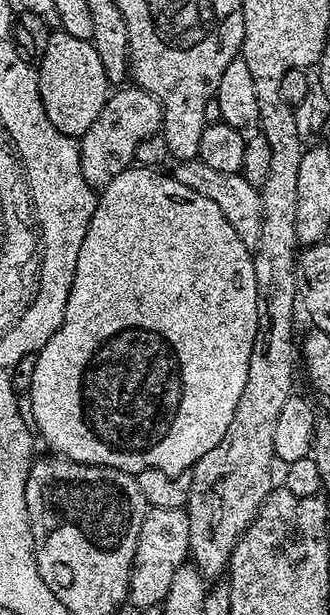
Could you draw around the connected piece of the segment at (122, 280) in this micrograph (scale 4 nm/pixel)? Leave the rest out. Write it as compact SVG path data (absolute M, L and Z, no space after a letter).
M152 167L127 169L122 171L122 175L114 178L99 194L96 210L90 219L90 227L86 231L86 239L82 239L82 251L78 251L78 267L74 267L74 287L70 287L70 299L66 303L66 315L62 319L62 327L58 327L58 331L50 337L48 342L41 347L40 352L36 354L34 383L26 394L26 397L32 401L33 417L36 420L35 432L38 434L39 440L41 437L52 448L49 450L53 454L68 457L78 463L101 465L118 471L126 471L133 475L147 469L157 469L167 473L187 473L192 466L198 463L198 459L202 459L202 455L206 455L206 451L210 451L210 447L218 447L218 443L222 443L222 435L226 435L226 427L230 427L230 419L234 419L238 399L242 399L242 387L246 387L246 371L250 371L250 347L254 347L254 335L258 331L258 291L254 283L253 250L248 249L246 243L242 243L242 239L238 239L234 227L230 227L226 215L222 215L222 211L218 207L218 203L214 203L214 199L206 199L206 195L198 195L198 191L178 183L175 176L168 174L167 177L166 174L160 172L164 171L157 171Z

